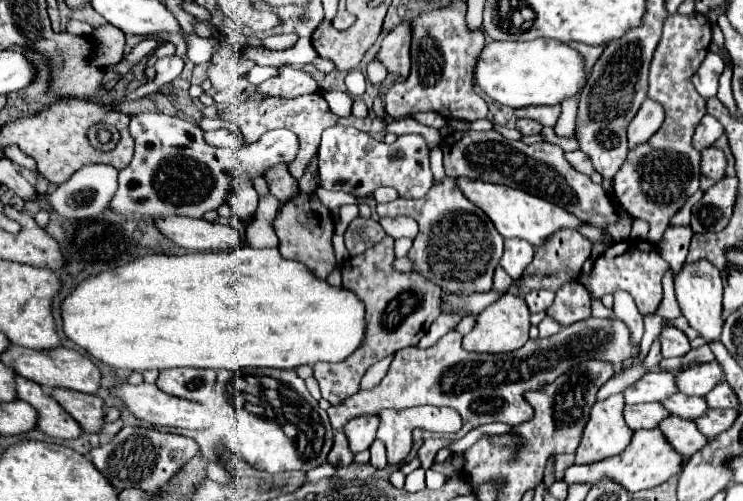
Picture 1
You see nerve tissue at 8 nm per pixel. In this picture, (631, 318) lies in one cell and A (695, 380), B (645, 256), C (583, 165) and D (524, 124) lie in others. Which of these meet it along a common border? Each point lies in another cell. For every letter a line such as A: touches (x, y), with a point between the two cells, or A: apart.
A: apart
B: touches (632, 299)
C: apart
D: apart

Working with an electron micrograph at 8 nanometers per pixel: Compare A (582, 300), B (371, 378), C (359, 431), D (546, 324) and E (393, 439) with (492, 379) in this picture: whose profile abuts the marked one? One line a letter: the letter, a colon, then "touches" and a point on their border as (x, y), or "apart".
A: touches (577, 321)
B: touches (383, 377)
C: touches (358, 415)
D: touches (551, 335)
E: touches (430, 405)

